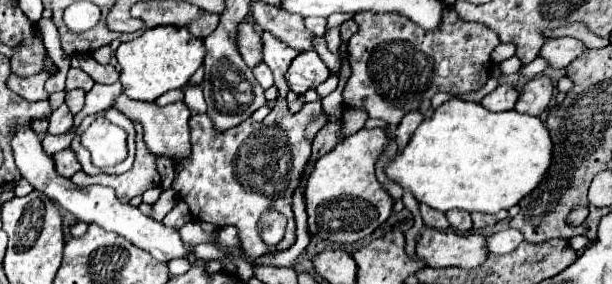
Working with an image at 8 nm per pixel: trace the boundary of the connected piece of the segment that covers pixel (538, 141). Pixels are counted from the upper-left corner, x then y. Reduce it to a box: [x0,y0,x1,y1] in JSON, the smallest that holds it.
[384,98,552,214]

